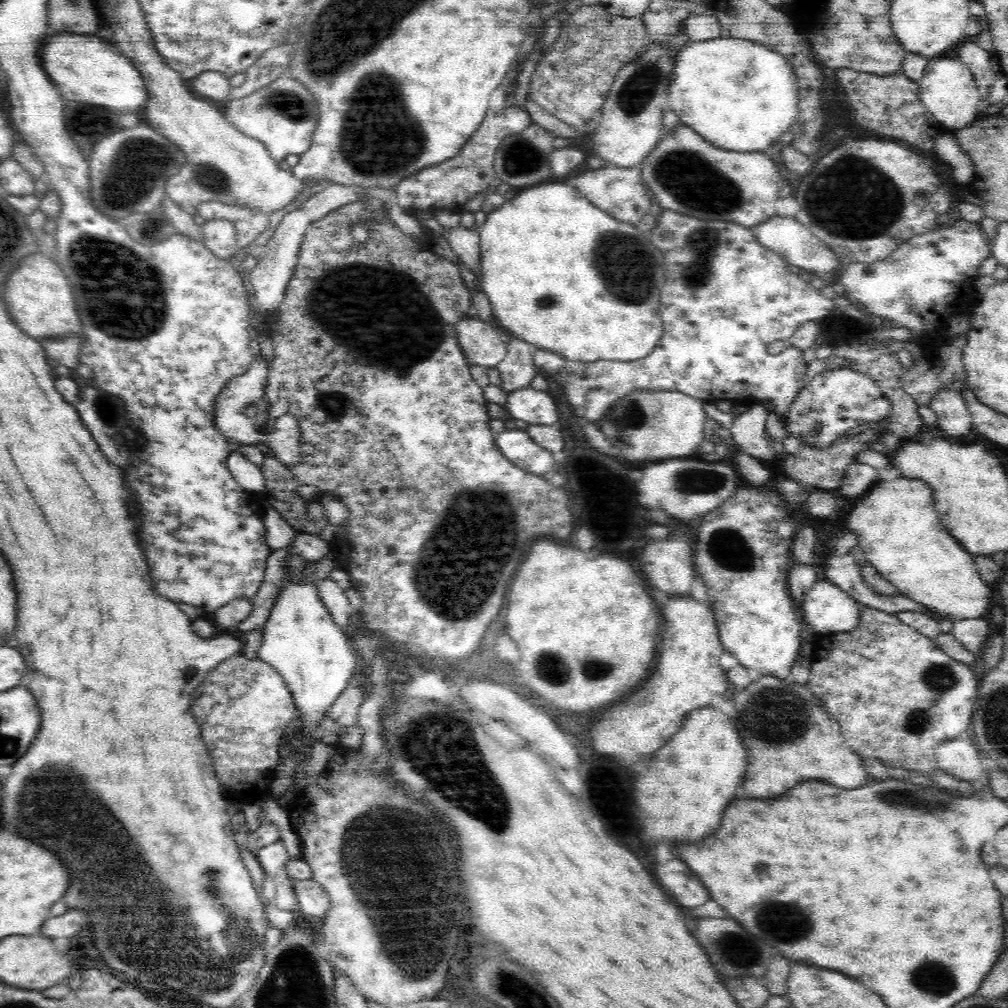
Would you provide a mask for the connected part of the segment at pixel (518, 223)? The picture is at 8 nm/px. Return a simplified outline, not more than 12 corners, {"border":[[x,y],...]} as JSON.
{"border":[[562,182],[479,229],[495,321],[575,367],[648,356],[664,258]]}

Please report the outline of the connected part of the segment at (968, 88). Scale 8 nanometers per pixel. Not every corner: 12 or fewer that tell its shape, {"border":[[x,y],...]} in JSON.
{"border":[[930,59],[918,94],[944,128],[980,117],[978,83],[958,59]]}

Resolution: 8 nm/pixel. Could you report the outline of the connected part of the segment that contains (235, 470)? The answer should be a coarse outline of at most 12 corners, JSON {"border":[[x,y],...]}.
{"border":[[237,448],[228,456],[229,472],[250,495],[265,488],[260,467]]}

